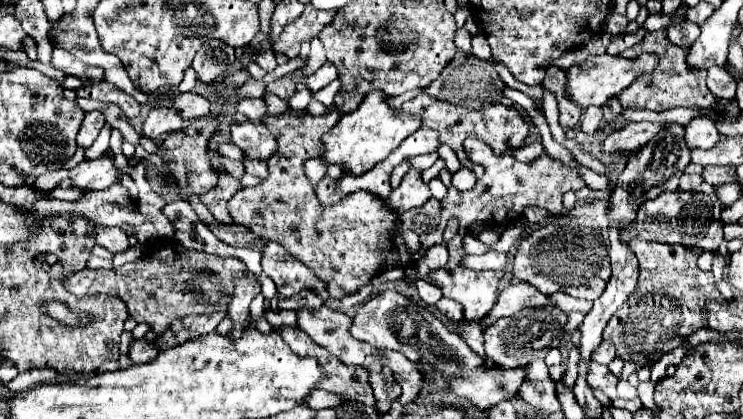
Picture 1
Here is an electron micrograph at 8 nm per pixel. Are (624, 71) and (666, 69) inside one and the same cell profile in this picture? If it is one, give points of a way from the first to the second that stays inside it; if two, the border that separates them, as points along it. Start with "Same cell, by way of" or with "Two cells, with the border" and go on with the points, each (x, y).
Two cells, with the border (617, 97), (641, 74), (651, 73), (658, 64), (658, 58), (651, 53), (641, 54), (637, 56), (636, 60), (626, 59), (621, 55)

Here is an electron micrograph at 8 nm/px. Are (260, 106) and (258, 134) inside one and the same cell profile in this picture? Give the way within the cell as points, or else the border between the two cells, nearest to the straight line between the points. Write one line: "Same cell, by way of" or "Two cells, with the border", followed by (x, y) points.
Two cells, with the border (234, 111), (243, 113), (244, 115), (246, 115), (248, 119), (251, 120), (262, 119)

